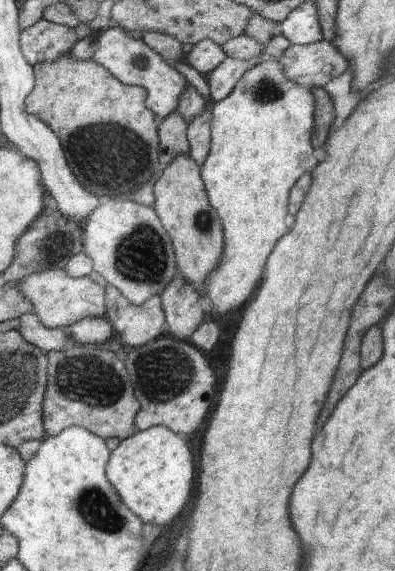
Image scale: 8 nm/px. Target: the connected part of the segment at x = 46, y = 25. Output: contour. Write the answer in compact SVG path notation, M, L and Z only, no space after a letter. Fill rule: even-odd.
M44 18L25 28L19 36L20 48L32 68L44 62L57 61L68 54L77 42L75 29Z

